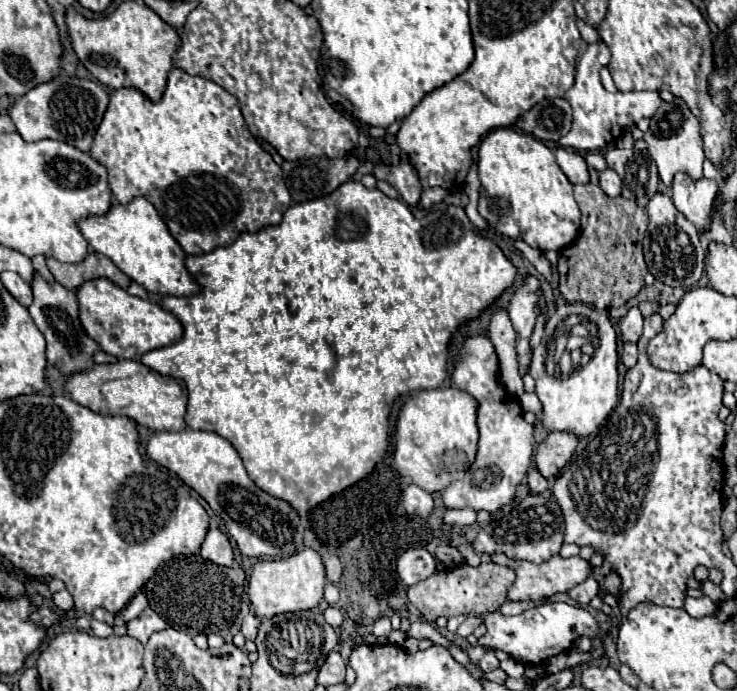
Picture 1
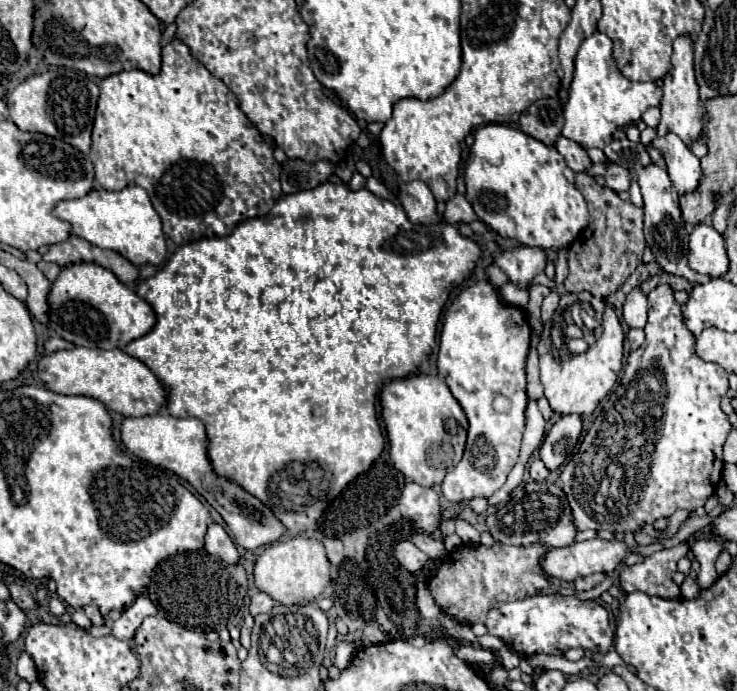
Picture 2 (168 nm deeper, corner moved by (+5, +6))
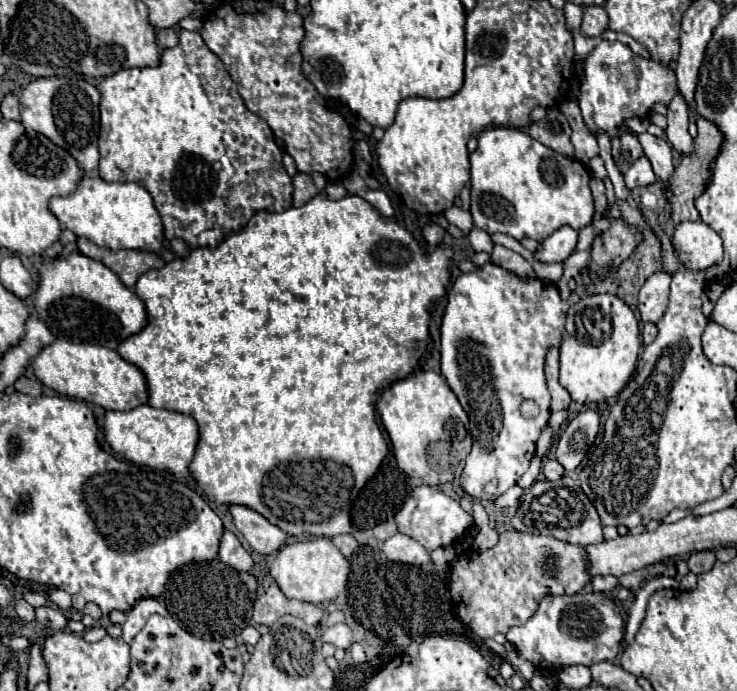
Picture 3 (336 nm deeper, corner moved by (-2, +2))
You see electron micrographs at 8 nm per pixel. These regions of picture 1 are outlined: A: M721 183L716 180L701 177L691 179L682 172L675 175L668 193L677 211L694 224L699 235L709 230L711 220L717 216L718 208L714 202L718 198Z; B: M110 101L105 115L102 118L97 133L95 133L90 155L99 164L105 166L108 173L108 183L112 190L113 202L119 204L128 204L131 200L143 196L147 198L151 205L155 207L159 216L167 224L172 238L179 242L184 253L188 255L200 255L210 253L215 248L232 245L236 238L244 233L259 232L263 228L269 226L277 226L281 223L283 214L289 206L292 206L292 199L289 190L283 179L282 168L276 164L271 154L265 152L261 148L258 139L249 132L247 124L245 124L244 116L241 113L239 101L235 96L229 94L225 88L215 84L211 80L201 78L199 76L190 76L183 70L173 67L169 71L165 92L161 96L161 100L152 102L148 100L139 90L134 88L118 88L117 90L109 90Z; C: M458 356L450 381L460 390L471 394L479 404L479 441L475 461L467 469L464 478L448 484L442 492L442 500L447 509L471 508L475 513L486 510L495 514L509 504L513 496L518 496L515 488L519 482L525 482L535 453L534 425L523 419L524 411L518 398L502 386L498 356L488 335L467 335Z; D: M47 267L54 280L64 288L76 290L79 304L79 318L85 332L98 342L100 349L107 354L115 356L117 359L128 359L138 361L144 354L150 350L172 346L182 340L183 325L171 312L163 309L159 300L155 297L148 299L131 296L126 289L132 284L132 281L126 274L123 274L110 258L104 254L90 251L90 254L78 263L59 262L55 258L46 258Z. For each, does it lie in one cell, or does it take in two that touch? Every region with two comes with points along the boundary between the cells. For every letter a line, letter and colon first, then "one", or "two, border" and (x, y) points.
A: one
B: one
C: one
D: two, border (76, 290), (88, 279), (105, 276), (125, 290)

